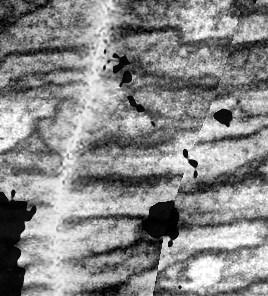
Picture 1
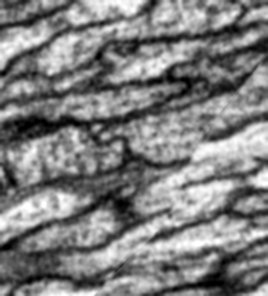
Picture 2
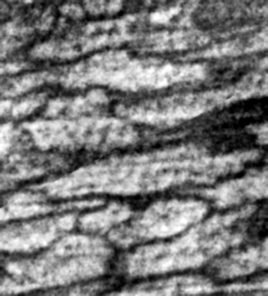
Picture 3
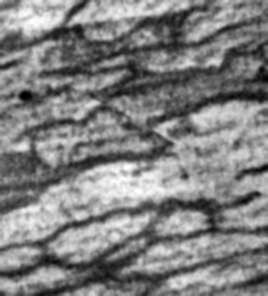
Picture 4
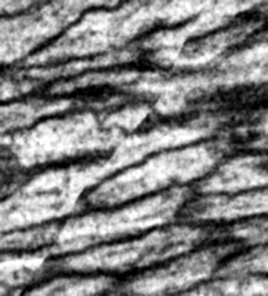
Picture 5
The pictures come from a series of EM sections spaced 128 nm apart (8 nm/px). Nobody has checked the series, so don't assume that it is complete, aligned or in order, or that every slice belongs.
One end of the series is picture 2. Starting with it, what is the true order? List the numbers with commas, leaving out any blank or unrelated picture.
2, 5, 4, 3, 1

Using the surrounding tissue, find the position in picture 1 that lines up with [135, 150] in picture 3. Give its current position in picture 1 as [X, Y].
[106, 157]

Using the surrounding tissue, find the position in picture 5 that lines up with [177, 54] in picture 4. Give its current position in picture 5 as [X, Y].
[206, 33]

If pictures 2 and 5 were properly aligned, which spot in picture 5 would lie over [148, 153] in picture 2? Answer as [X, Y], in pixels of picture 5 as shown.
[164, 120]

